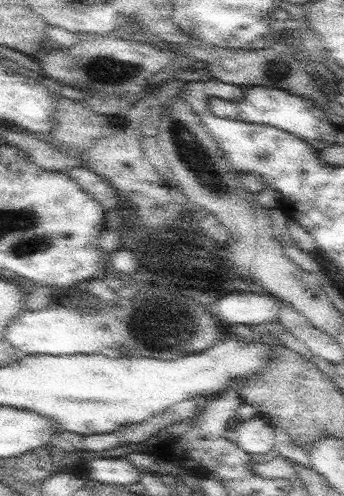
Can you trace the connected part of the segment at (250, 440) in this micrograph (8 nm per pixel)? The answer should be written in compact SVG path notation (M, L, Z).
M257 416L249 422L239 422L233 430L233 438L240 448L250 454L271 454L276 442L273 426Z

